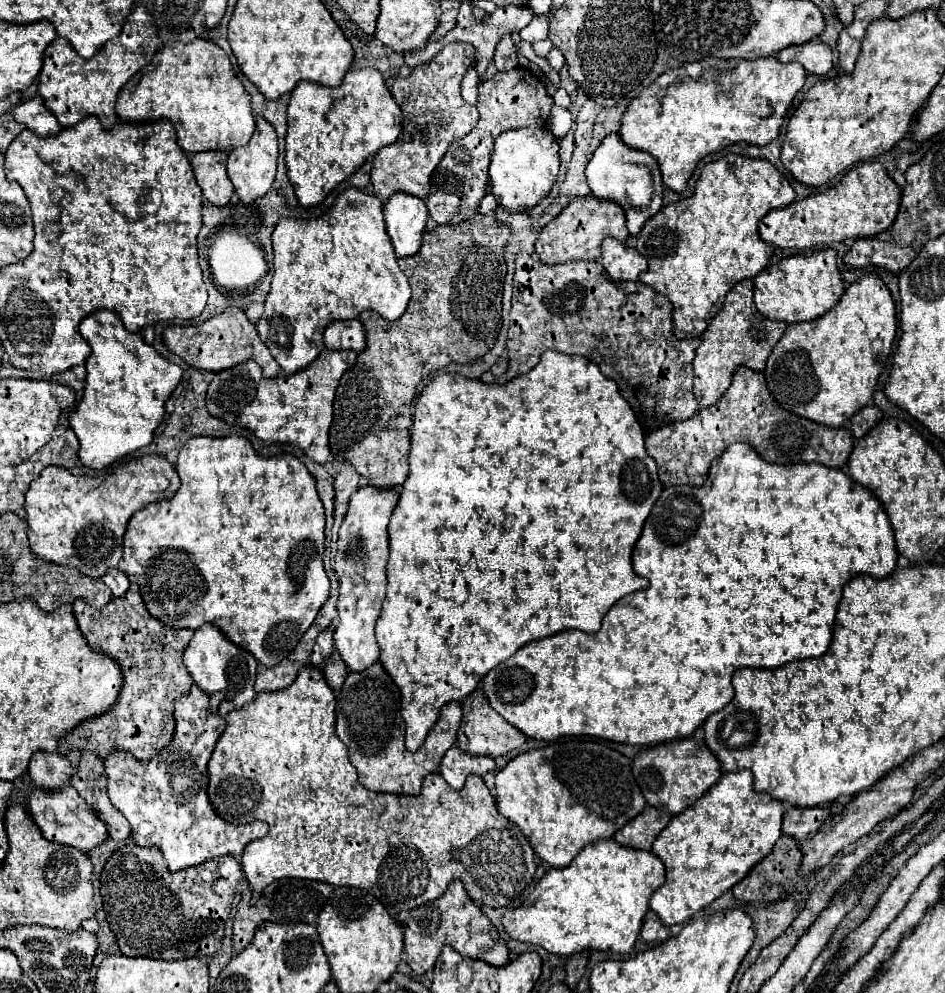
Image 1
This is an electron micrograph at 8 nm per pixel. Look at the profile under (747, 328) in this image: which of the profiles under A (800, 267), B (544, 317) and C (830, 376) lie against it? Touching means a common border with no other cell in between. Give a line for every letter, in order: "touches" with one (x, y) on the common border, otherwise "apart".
A: touches (760, 311)
B: touches (693, 373)
C: touches (774, 347)

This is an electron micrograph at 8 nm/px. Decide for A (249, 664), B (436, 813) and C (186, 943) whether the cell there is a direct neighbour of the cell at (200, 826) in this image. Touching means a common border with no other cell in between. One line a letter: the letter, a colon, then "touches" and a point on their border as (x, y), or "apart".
A: touches (201, 688)
B: touches (212, 803)
C: touches (183, 868)

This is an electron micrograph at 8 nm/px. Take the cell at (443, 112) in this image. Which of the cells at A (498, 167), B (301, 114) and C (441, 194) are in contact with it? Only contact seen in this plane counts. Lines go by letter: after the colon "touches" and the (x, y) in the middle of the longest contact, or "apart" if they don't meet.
A: apart
B: touches (402, 121)
C: touches (449, 147)

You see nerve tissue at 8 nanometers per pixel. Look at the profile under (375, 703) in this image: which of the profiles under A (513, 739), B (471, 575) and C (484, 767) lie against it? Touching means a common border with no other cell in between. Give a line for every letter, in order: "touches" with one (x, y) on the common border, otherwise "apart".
A: touches (460, 722)
B: touches (402, 715)
C: touches (444, 754)

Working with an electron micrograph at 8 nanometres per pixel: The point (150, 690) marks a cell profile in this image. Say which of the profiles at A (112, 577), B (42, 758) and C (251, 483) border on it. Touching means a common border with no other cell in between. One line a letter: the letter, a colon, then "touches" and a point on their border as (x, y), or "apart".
A: touches (124, 593)
B: touches (68, 751)
C: touches (155, 616)

